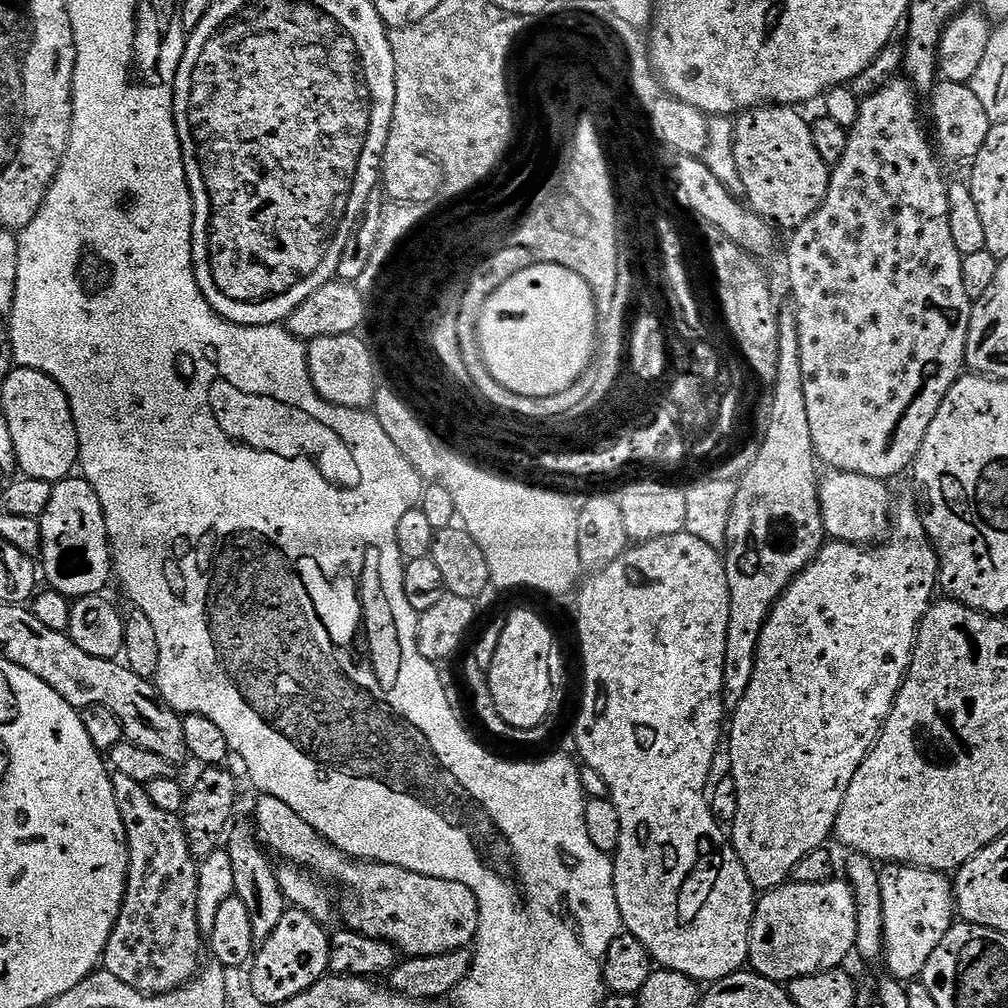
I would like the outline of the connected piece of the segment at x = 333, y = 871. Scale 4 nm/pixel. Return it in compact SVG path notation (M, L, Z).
M260 794L255 798L254 826L261 841L273 853L276 851L278 855L284 856L280 858L287 863L307 868L333 885L336 883L348 888L348 897L344 900L344 920L351 931L390 942L408 958L453 952L458 948L468 948L475 941L476 932L480 929L480 907L474 894L466 886L458 882L446 882L442 878L430 878L426 874L414 874L410 870L402 870L402 866L377 864L375 860L354 860L325 840L322 834L318 834L318 830L314 830L314 826L310 826L306 818L298 818L298 814L294 814L294 810L290 810L290 806L282 802L282 798L274 794Z

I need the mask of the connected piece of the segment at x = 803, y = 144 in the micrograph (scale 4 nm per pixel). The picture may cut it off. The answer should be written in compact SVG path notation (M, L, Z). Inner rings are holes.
M761 106L739 113L735 121L733 150L738 173L745 186L744 196L753 212L780 230L794 230L802 222L809 220L822 206L828 193L830 166L822 160L817 147L814 146L811 123L808 120L804 121L796 112L799 111L792 106Z

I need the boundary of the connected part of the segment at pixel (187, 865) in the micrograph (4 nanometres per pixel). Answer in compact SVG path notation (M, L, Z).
M118 771L111 773L114 786L114 802L118 802L118 814L122 814L122 826L128 839L128 885L120 913L104 947L103 971L114 974L118 982L126 982L134 990L150 996L161 996L187 984L201 971L200 947L206 940L200 930L198 918L198 860L192 855L184 821L175 812L158 810L150 802L147 787Z

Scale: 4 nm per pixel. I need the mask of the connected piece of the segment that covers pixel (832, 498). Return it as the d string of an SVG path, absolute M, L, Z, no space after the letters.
M835 470L827 474L829 476L825 480L823 477L819 485L820 513L825 533L836 542L861 546L875 545L890 528L890 513L894 508L894 499L892 500L891 494L888 493L889 485L866 474Z

